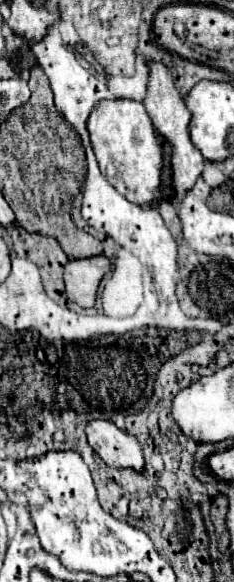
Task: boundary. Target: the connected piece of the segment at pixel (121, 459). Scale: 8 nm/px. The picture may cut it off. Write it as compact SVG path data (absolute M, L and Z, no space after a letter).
M91 420L85 428L89 446L107 466L143 470L143 452L137 438L109 420Z

